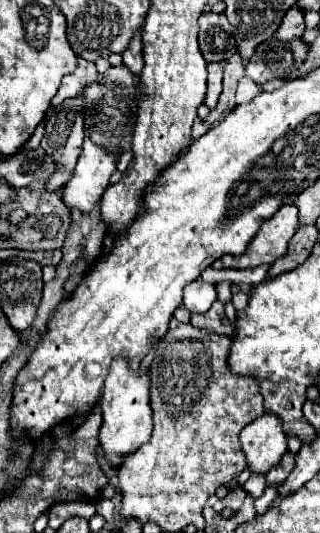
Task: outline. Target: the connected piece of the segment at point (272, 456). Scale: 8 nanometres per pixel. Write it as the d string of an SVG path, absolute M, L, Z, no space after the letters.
M264 412L260 418L244 426L240 432L240 442L252 472L262 474L280 462L282 454L288 450L282 422L272 412Z

